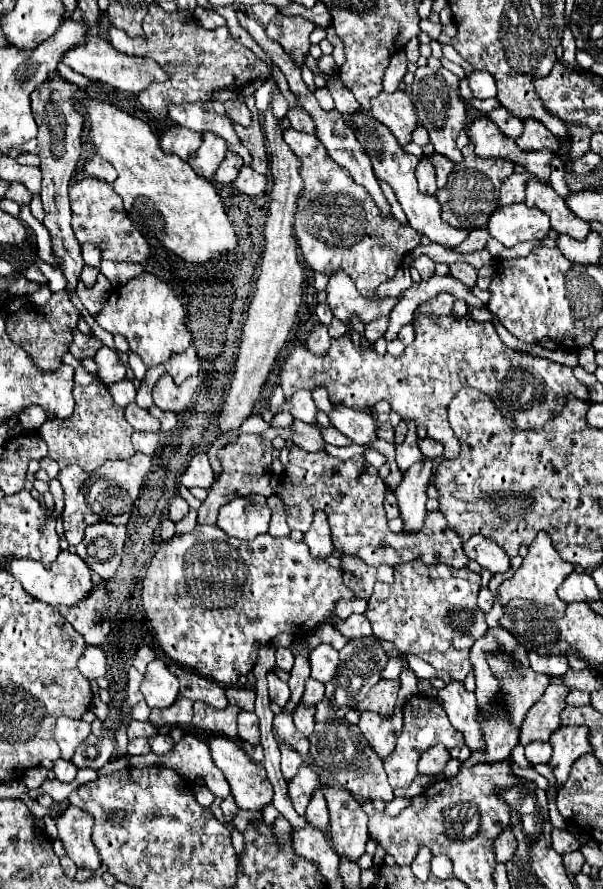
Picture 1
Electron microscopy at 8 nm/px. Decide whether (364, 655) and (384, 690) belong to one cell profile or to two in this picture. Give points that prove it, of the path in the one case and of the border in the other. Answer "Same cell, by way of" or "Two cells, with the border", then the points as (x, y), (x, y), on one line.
Two cells, with the border (355, 708), (357, 706), (357, 703), (363, 701), (363, 699), (365, 699), (365, 697), (369, 694), (369, 691), (382, 679)

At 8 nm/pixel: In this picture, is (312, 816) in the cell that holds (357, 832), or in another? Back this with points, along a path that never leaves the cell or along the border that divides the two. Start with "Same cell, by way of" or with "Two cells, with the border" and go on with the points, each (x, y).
Two cells, with the border (322, 788), (322, 792), (325, 796), (330, 815), (330, 828), (328, 828), (328, 830)

